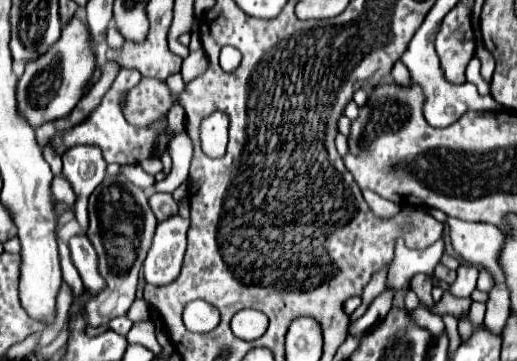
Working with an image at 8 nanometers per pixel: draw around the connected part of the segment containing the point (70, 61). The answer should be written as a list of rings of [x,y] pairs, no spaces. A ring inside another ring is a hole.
[[[75,16],[61,32],[57,44],[53,44],[41,58],[27,62],[23,76],[17,82],[17,110],[29,122],[31,128],[39,128],[47,122],[69,116],[75,104],[81,100],[83,88],[95,70],[95,54],[91,52],[89,32],[85,24]]]

